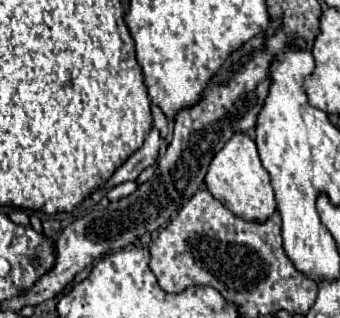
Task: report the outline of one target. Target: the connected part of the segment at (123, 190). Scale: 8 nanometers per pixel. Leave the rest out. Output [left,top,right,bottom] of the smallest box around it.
[107,181,137,201]

